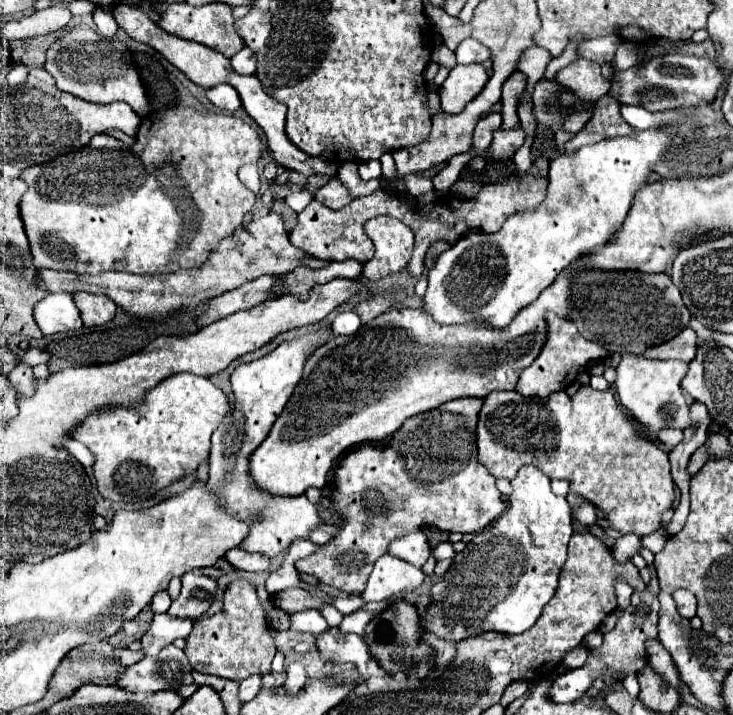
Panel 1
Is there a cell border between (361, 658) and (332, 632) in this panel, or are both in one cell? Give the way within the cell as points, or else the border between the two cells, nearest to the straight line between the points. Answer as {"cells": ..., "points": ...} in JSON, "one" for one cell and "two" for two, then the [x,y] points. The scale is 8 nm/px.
{"cells":"one","points":[[344,651],[341,642]]}

